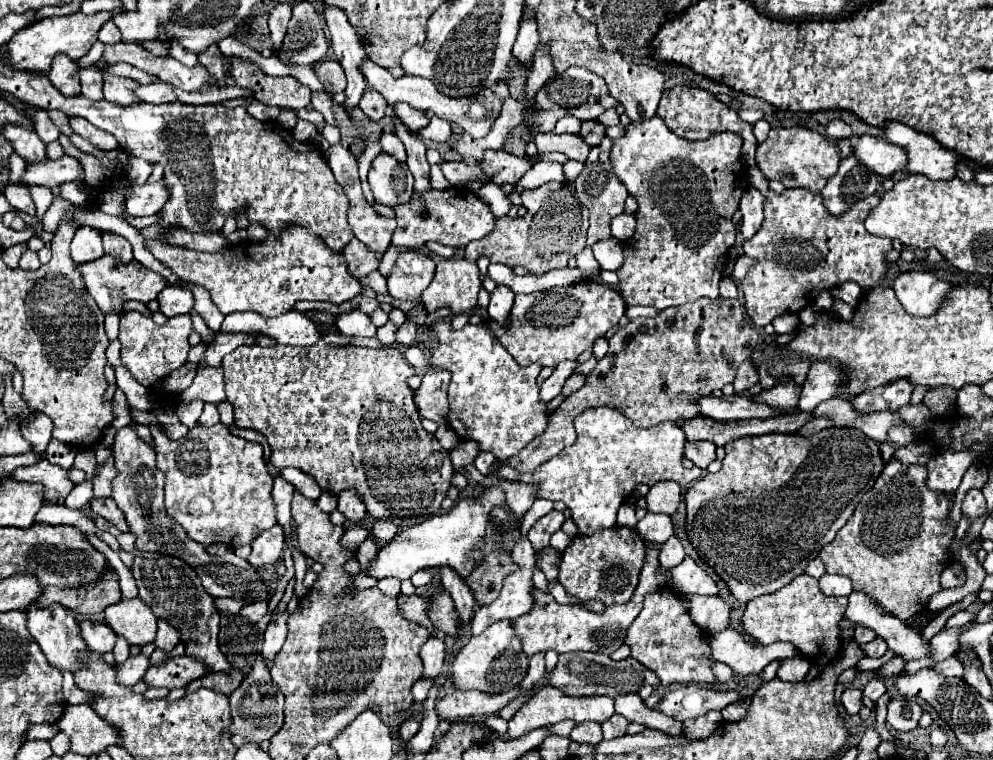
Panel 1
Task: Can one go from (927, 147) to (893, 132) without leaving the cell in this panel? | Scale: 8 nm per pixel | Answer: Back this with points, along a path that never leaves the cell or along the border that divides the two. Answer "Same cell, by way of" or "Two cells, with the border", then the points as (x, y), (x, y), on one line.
Same cell, by way of (910, 137)

